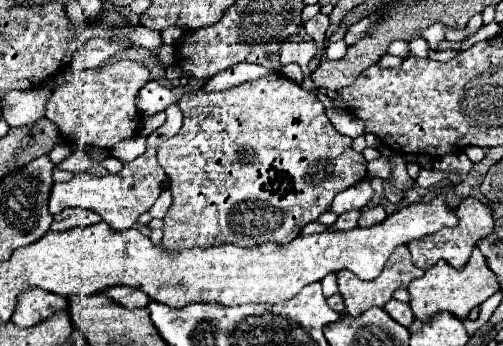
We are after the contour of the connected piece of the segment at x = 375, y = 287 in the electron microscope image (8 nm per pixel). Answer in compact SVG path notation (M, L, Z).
M399 246L399 248L391 254L391 258L387 260L383 272L381 272L375 280L365 282L365 280L359 280L359 278L357 278L353 272L349 272L349 270L339 270L339 272L337 272L337 284L339 284L339 294L341 294L343 300L345 300L345 310L347 310L347 314L359 316L361 312L365 312L365 310L371 308L371 306L383 306L385 302L389 302L389 300L393 298L393 292L395 292L397 288L407 288L411 280L421 278L421 276L423 276L423 270L419 270L419 268L413 266L411 254L409 254L407 246Z

